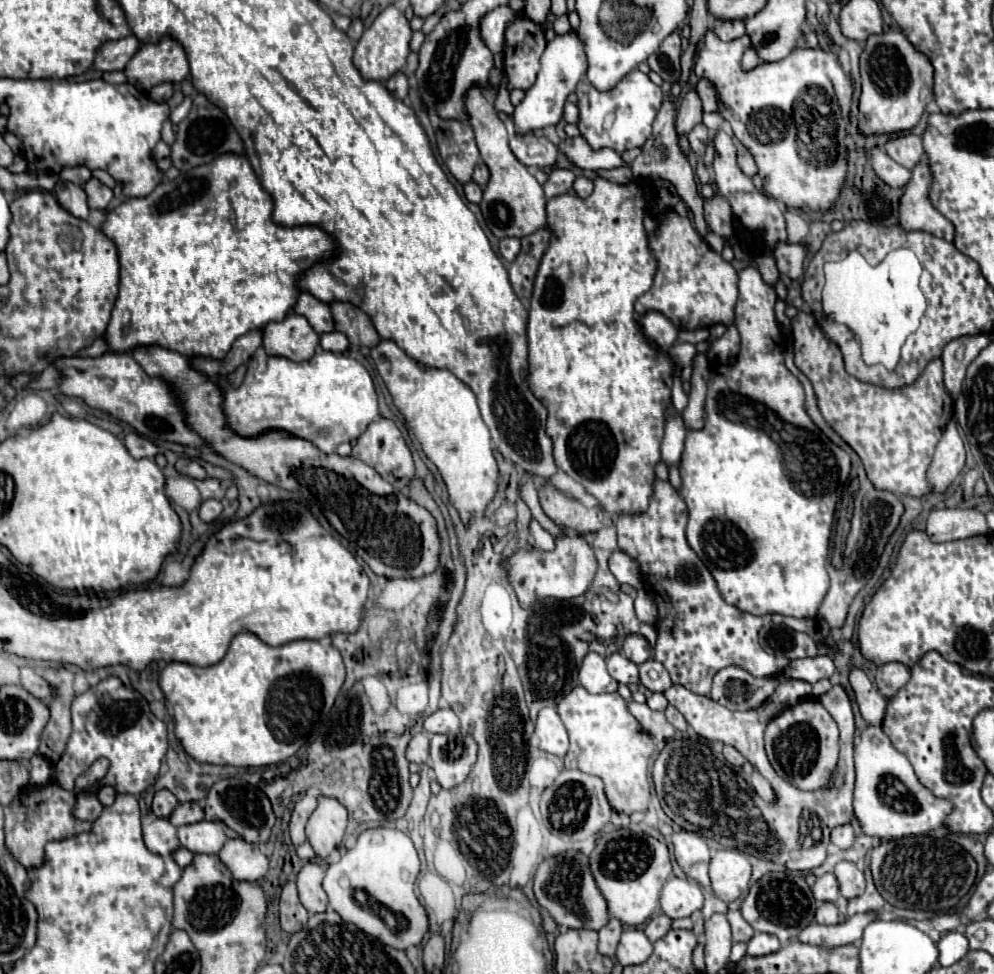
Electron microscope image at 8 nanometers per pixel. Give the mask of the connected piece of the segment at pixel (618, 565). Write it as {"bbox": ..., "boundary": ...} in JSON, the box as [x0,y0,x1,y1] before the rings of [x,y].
{"bbox":[610,551,642,589],"boundary":[[[614,551],[610,557],[610,571],[614,573],[614,577],[620,583],[628,583],[636,589],[642,587],[642,575],[638,569],[638,563],[634,559],[630,559],[626,553],[622,551]]]}

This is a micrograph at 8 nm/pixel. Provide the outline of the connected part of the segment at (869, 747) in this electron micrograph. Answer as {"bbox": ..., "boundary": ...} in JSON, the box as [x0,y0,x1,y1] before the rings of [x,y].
{"bbox":[854,725,954,839],"boundary":[[[868,725],[862,731],[860,743],[854,747],[856,761],[856,791],[854,791],[854,813],[858,817],[860,829],[866,835],[882,839],[898,839],[908,835],[920,835],[934,831],[946,823],[946,817],[954,811],[950,799],[934,797],[926,789],[906,755],[898,753],[890,739],[880,727]]]}

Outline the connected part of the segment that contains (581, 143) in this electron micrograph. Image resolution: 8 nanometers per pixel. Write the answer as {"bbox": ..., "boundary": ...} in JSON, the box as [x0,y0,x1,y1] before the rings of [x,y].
{"bbox":[560,137,624,169],"boundary":[[[574,137],[568,139],[560,145],[560,151],[580,169],[616,169],[624,165],[624,159],[618,151],[614,149],[590,149],[584,137]]]}

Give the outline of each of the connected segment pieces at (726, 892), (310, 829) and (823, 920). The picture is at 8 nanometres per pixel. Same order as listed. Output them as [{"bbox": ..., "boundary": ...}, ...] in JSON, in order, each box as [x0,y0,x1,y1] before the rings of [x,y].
[{"bbox":[710,849,750,901],"boundary":[[[738,849],[718,851],[710,859],[710,881],[712,891],[722,901],[734,901],[748,891],[750,861]]]},{"bbox":[306,797,348,857],"boundary":[[[320,797],[316,811],[306,825],[306,837],[318,857],[328,857],[342,841],[346,831],[348,813],[336,799]]]},{"bbox":[816,903,846,925],"boundary":[[[820,903],[816,911],[816,921],[820,925],[836,925],[842,923],[846,917],[840,913],[840,909],[834,903]]]}]

